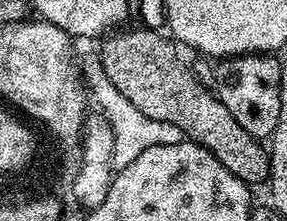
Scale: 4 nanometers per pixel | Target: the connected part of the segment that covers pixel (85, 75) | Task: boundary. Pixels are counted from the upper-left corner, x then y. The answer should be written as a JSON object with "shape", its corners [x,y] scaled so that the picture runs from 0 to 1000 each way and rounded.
{"shape":[[[324,235],[303,249],[279,285],[279,321],[286,357],[300,380],[307,421],[317,430],[341,480],[334,480],[359,516],[366,516],[376,552],[390,570],[394,606],[394,679],[390,679],[390,751],[397,774],[443,760],[488,688],[509,683],[519,665],[564,661],[568,652],[610,652],[638,633],[638,611],[624,597],[624,579],[606,566],[582,561],[575,548],[533,543],[519,525],[498,520],[456,452],[429,434],[422,416],[373,357],[373,335],[359,321],[348,249]]]}

